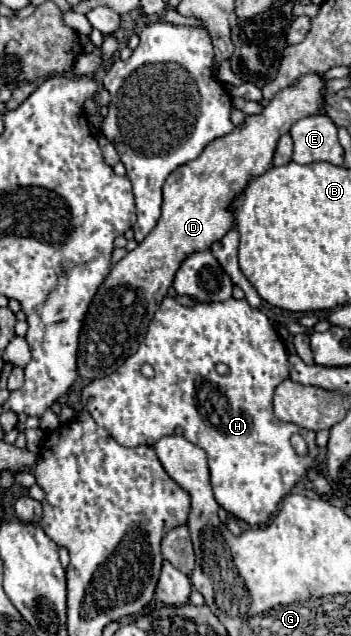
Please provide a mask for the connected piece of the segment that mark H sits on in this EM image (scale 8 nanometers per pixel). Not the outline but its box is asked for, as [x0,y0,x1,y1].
[81,296,319,526]

